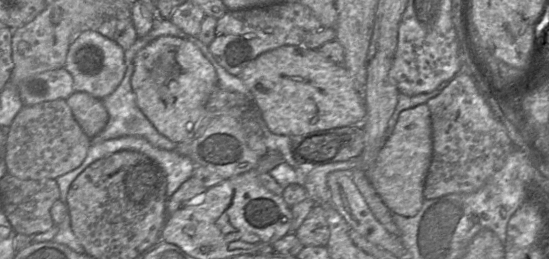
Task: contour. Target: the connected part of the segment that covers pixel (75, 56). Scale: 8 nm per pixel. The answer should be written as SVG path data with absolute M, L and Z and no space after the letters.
M96 29L79 33L69 46L64 65L73 78L74 91L85 92L101 100L113 93L126 70L124 51L114 40L103 36Z

